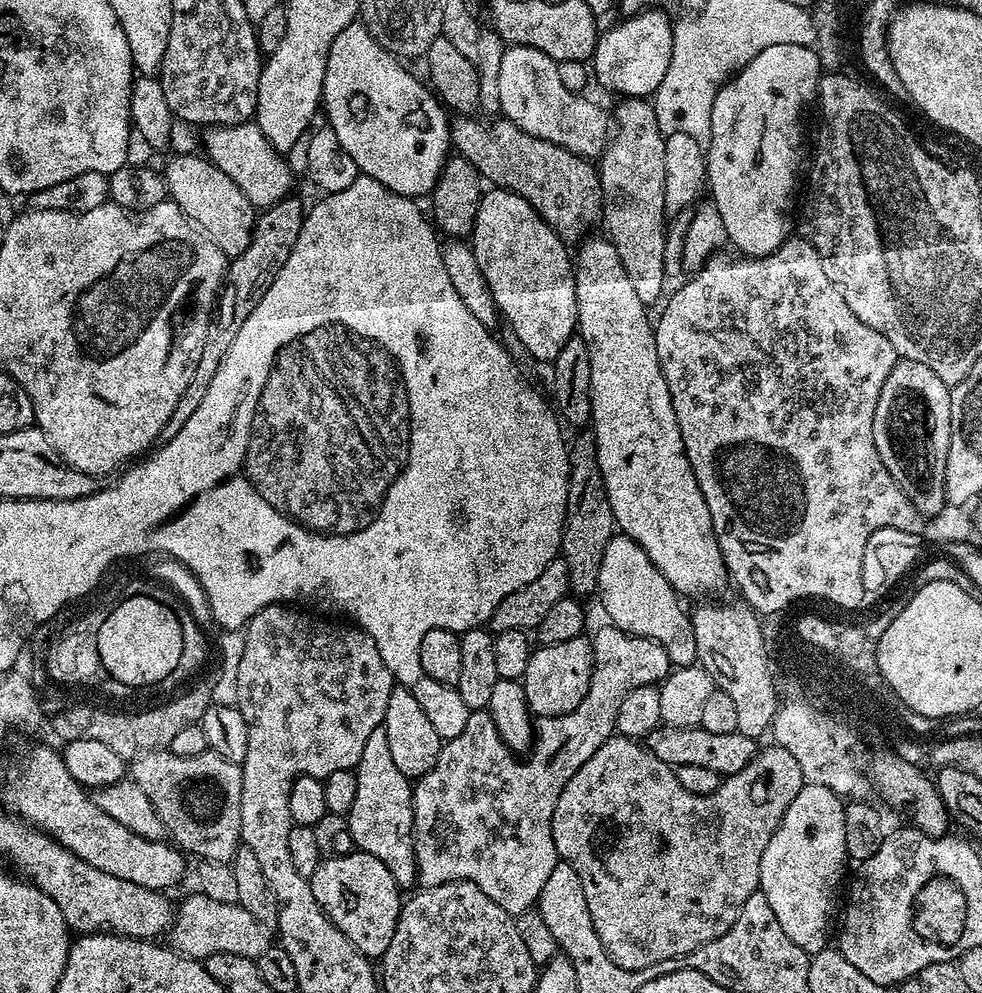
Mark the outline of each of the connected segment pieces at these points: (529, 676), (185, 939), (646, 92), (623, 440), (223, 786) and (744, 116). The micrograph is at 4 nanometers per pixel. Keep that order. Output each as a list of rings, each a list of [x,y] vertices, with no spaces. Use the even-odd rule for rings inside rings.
[[[587,635],[558,642],[554,646],[540,646],[531,653],[522,679],[524,700],[533,717],[565,716],[586,698],[592,681],[592,642]]]
[[[196,890],[193,896],[175,905],[172,926],[166,933],[166,940],[172,951],[188,956],[191,960],[203,962],[210,954],[242,954],[242,958],[255,960],[262,950],[270,947],[268,936],[269,929],[255,921],[241,904],[214,902],[214,898],[206,898]]]
[[[645,10],[623,19],[613,26],[608,33],[601,35],[596,42],[590,67],[595,83],[617,92],[620,98],[648,98],[662,86],[666,70],[672,57],[673,21],[668,21],[664,12]]]
[[[588,238],[579,245],[580,260],[575,261],[574,275],[576,277],[576,319],[578,321],[578,335],[584,339],[586,346],[590,350],[590,386],[592,387],[592,422],[590,430],[596,435],[596,453],[598,454],[598,466],[602,470],[602,478],[606,482],[606,494],[610,498],[612,513],[616,519],[616,528],[624,531],[629,541],[635,547],[646,550],[650,562],[670,582],[670,586],[681,597],[700,596],[696,598],[716,598],[724,587],[729,587],[730,577],[728,566],[722,556],[722,550],[718,544],[718,538],[714,534],[714,526],[710,518],[710,506],[706,506],[706,498],[702,498],[702,490],[694,478],[694,470],[686,458],[686,450],[682,442],[682,434],[678,430],[678,418],[674,414],[674,402],[670,398],[670,390],[666,386],[666,378],[662,374],[662,366],[658,362],[658,346],[656,345],[656,334],[653,321],[648,320],[649,309],[638,298],[634,291],[634,285],[630,282],[630,277],[626,275],[626,270],[618,258],[618,250],[607,238],[592,240]]]
[[[167,750],[145,752],[130,764],[130,779],[142,786],[146,798],[154,806],[158,818],[164,824],[171,843],[185,853],[193,852],[200,860],[213,860],[231,864],[234,854],[242,846],[242,774],[241,765],[222,758],[214,751],[194,754],[194,758],[182,758]]]
[[[779,44],[778,46],[766,46],[766,50],[762,50],[762,54],[758,54],[744,68],[740,69],[724,87],[718,90],[718,94],[714,98],[714,110],[710,118],[710,126],[712,127],[712,136],[706,145],[706,184],[712,188],[711,203],[718,210],[718,214],[722,214],[722,222],[726,222],[726,234],[729,241],[734,245],[737,244],[741,248],[743,255],[748,258],[757,256],[769,256],[770,253],[789,239],[788,232],[788,207],[792,204],[792,195],[796,192],[796,179],[801,179],[802,168],[800,172],[800,119],[804,116],[804,107],[808,103],[813,103],[814,97],[817,95],[820,78],[822,75],[822,67],[819,60],[819,54],[815,47],[807,44]]]

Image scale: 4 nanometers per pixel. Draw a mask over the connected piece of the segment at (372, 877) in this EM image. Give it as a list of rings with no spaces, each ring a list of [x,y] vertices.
[[[353,850],[346,856],[329,856],[321,859],[318,870],[314,870],[310,877],[310,883],[318,906],[322,906],[330,922],[334,922],[334,926],[350,938],[361,954],[369,958],[386,954],[386,946],[390,946],[390,938],[394,938],[400,917],[402,889],[378,858],[359,850]]]

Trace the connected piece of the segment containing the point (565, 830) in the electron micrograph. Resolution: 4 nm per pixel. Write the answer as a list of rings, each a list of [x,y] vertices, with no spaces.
[[[613,734],[606,742],[602,742],[602,746],[598,746],[598,750],[594,750],[594,754],[590,754],[590,758],[586,758],[586,762],[582,762],[582,766],[578,766],[574,778],[566,782],[562,794],[558,794],[558,806],[554,806],[552,819],[556,855],[563,863],[578,870],[578,878],[582,878],[582,894],[586,894],[586,910],[590,910],[590,922],[594,922],[594,930],[615,964],[626,970],[642,970],[658,962],[677,960],[679,956],[698,950],[698,946],[706,946],[706,942],[714,942],[714,938],[722,938],[722,934],[726,934],[726,930],[734,926],[734,922],[740,917],[742,906],[746,906],[746,898],[750,898],[750,894],[759,889],[762,854],[766,854],[770,838],[774,838],[790,802],[794,802],[798,790],[806,783],[802,766],[798,766],[798,758],[794,758],[794,754],[790,754],[790,750],[786,750],[781,744],[772,742],[769,745],[769,748],[761,747],[756,757],[745,768],[738,770],[738,774],[723,777],[714,794],[699,796],[684,789],[678,783],[675,767],[662,762],[662,758],[655,756],[643,743]]]

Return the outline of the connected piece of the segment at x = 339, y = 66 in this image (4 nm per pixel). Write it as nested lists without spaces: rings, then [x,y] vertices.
[[[353,22],[334,38],[330,46],[330,54],[326,58],[326,74],[324,75],[324,95],[322,97],[323,115],[328,115],[327,127],[338,134],[338,142],[342,142],[342,150],[354,158],[357,169],[367,179],[382,182],[398,196],[409,198],[427,197],[436,184],[444,162],[450,155],[452,129],[450,116],[435,92],[427,83],[422,82],[412,72],[403,68],[401,61],[387,52],[363,24]]]

